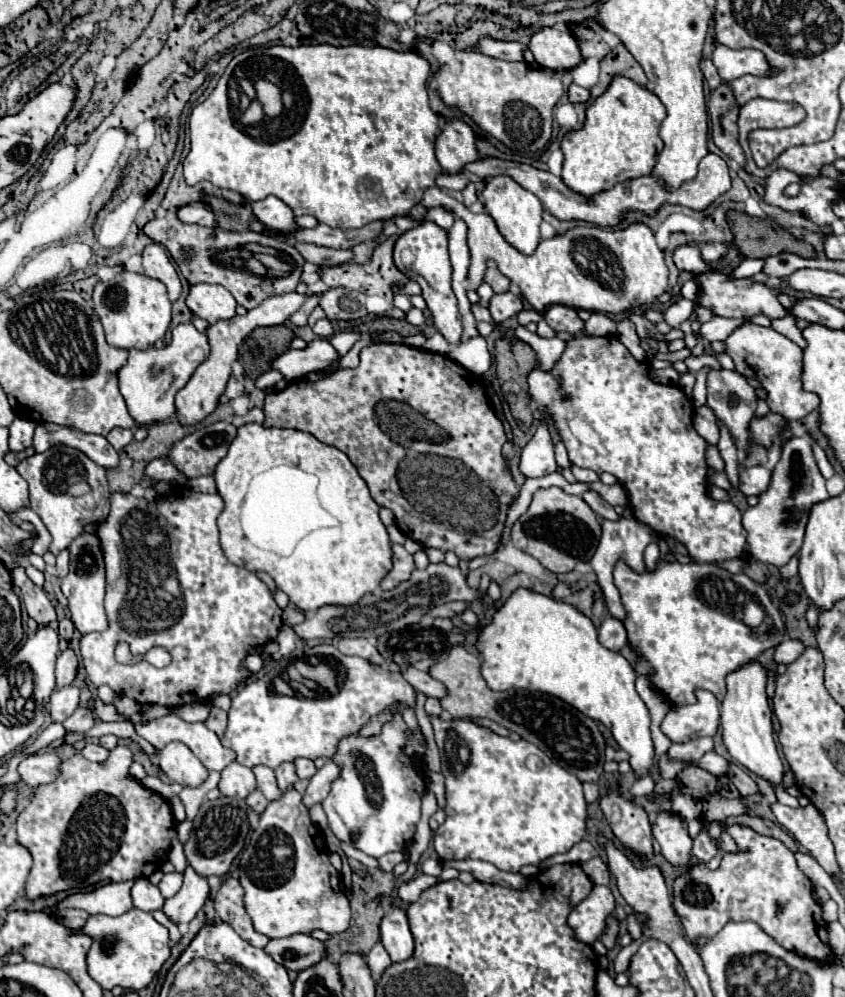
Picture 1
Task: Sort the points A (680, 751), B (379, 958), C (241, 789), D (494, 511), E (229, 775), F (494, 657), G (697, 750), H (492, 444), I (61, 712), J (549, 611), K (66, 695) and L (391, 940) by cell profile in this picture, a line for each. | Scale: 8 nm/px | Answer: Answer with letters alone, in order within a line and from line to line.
A G
B
C E
D H
F J
I K
L

